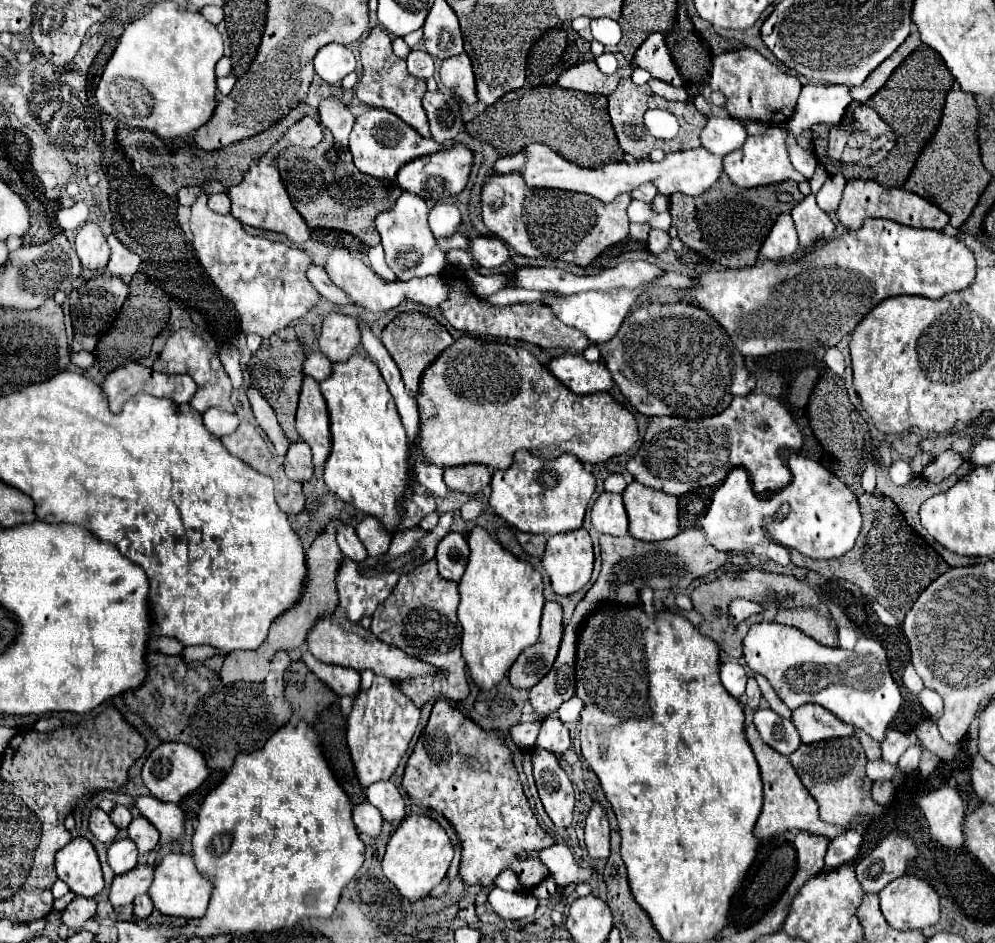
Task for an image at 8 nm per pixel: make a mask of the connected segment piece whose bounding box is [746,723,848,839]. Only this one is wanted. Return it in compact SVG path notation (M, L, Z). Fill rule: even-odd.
M750 723L746 727L746 737L748 737L748 743L750 743L750 747L756 755L758 765L760 765L760 775L762 775L762 783L764 783L764 807L762 807L762 813L760 813L756 829L754 829L758 839L766 839L766 837L772 837L776 833L784 833L788 829L810 831L810 833L824 835L824 837L830 837L830 839L848 831L848 827L826 825L818 817L818 805L812 799L812 795L806 791L806 787L802 785L802 781L796 775L788 757L780 757L780 753L776 753L772 747L764 745L764 741L760 741L760 735L758 735L758 729L756 729L754 723Z

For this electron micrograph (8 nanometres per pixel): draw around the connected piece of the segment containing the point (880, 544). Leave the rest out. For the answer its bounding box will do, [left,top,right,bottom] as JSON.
[790,493,950,621]

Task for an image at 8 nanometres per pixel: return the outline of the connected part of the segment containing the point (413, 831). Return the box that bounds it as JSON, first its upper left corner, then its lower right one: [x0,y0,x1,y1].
[382,815,454,901]

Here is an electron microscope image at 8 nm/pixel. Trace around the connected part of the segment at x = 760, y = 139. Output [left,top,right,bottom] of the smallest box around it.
[724,127,804,189]

